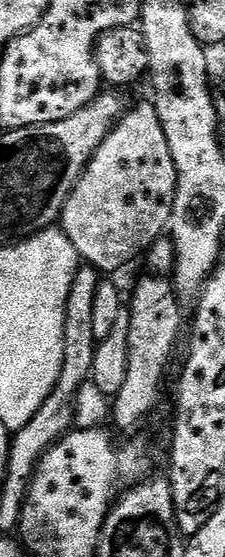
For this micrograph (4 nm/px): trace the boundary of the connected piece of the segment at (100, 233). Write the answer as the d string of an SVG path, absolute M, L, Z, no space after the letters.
M154 103L128 107L116 122L115 129L92 154L91 161L69 194L63 207L61 230L69 242L73 242L80 261L99 269L103 274L115 272L139 255L142 257L168 231L176 190L177 170L173 154L169 154L169 142L165 142L165 130L161 126L161 118L157 118Z

